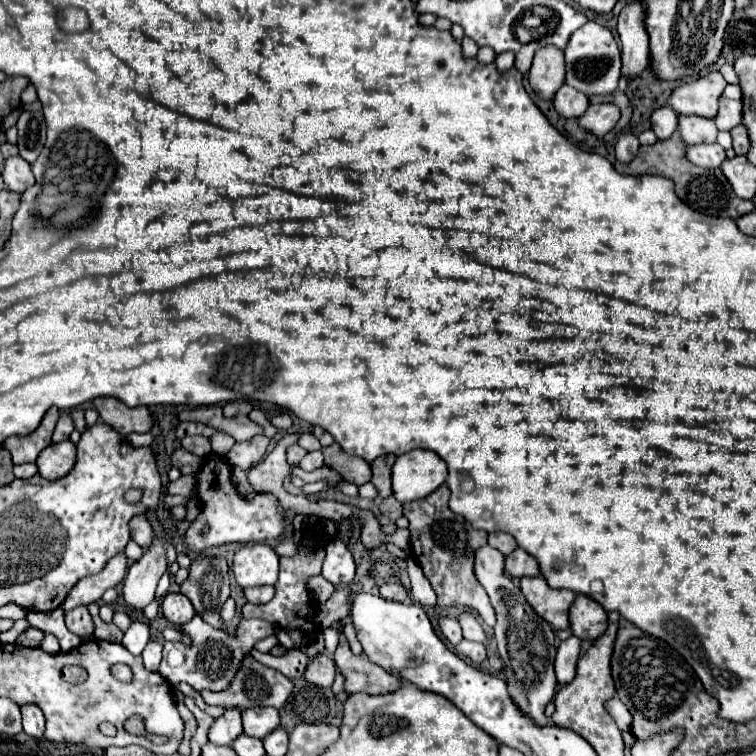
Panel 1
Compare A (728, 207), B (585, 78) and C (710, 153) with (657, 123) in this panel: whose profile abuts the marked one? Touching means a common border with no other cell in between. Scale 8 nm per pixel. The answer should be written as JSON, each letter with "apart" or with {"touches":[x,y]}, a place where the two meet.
{"A":{"touches":[668,138]},"B":"apart","C":"apart"}

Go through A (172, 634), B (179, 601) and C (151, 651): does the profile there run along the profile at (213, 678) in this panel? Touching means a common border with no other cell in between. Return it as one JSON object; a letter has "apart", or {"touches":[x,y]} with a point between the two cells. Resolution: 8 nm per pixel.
{"A":{"touches":[182,642]},"B":{"touches":[189,619]},"C":{"touches":[161,657]}}

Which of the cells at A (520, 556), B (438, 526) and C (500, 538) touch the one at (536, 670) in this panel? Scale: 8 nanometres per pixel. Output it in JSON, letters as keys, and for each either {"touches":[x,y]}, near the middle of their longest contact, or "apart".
{"A":{"touches":[504,568]},"B":{"touches":[482,585]},"C":{"touches":[497,550]}}

